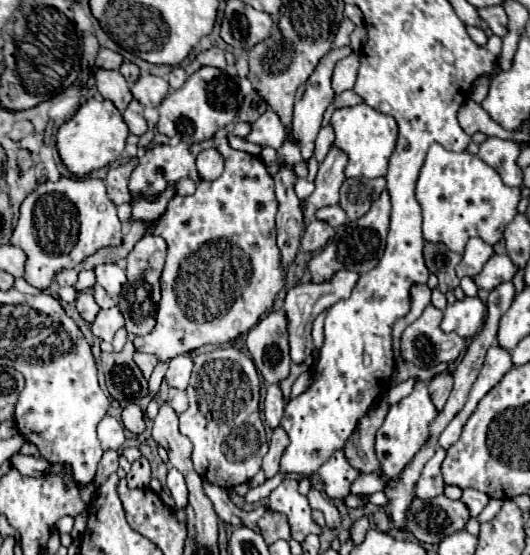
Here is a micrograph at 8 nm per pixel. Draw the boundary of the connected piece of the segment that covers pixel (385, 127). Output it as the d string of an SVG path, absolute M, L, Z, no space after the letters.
M366 103L358 107L344 107L336 109L330 125L336 131L334 145L340 147L348 155L346 177L382 177L388 171L388 159L396 147L398 139L398 125L390 115L378 113Z

